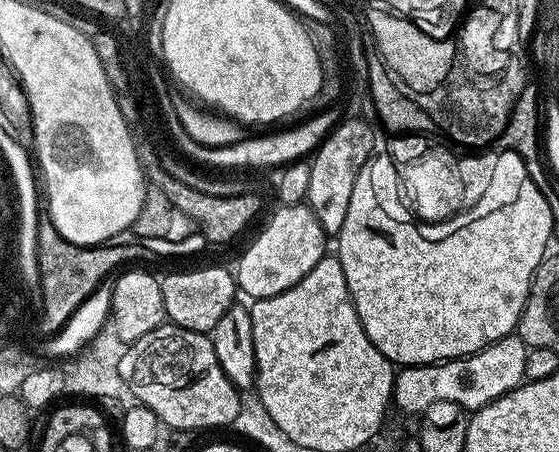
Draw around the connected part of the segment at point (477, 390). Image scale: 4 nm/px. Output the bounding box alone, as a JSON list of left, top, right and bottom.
[394,335,527,415]

